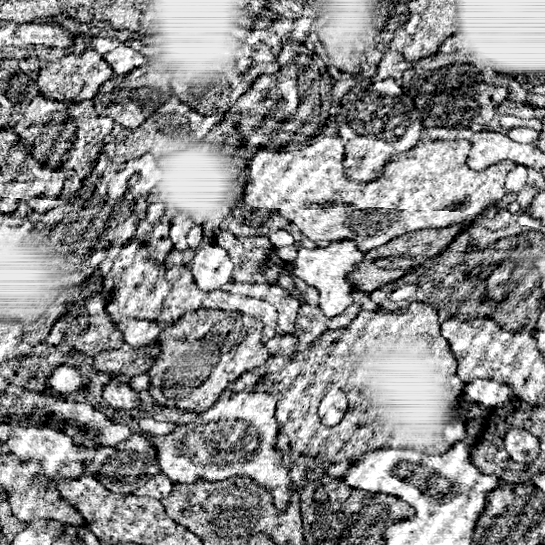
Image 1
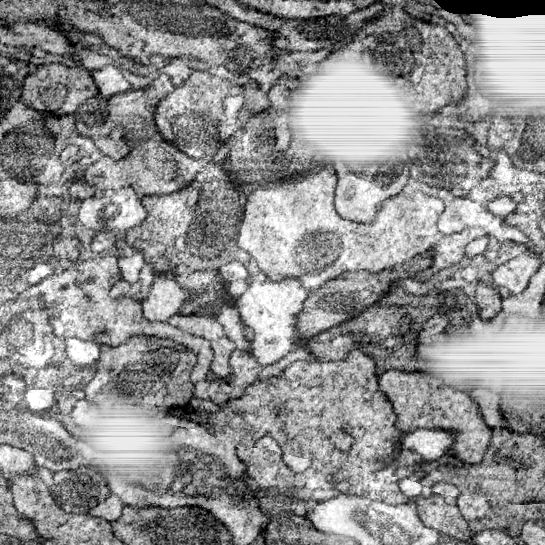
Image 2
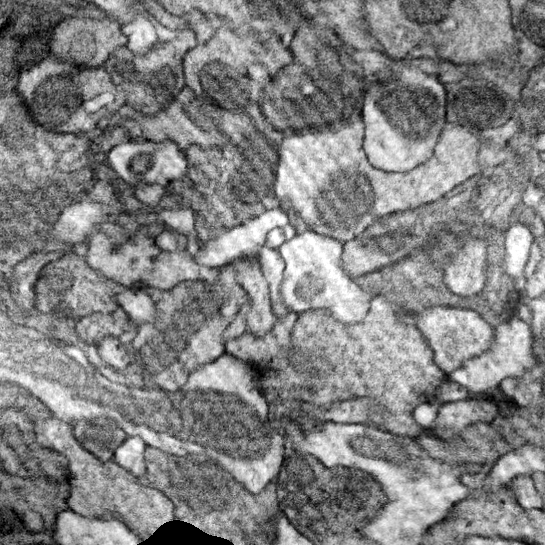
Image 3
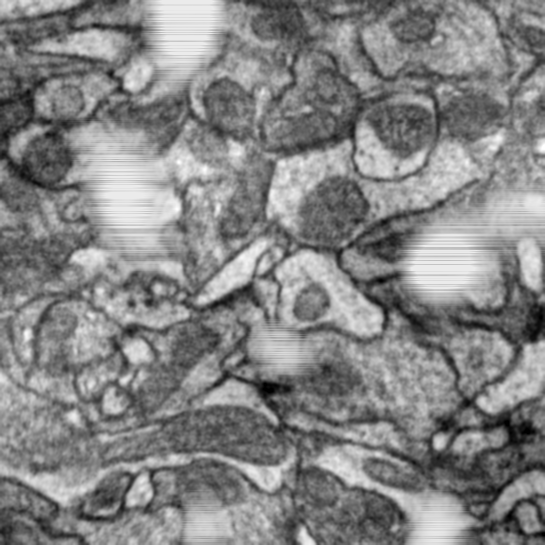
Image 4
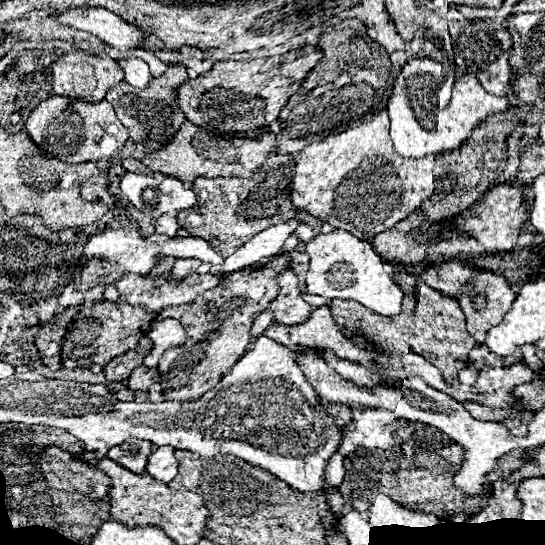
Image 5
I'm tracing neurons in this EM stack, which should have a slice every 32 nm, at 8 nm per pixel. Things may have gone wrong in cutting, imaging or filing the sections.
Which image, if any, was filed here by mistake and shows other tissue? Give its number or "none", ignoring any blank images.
none

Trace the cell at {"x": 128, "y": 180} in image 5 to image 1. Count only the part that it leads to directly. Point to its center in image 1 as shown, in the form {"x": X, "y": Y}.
{"x": 141, "y": 178}

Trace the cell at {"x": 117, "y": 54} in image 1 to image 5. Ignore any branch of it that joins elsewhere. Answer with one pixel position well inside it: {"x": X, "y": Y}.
{"x": 137, "y": 73}

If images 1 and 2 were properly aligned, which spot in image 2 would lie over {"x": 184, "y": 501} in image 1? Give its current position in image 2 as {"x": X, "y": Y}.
{"x": 133, "y": 524}

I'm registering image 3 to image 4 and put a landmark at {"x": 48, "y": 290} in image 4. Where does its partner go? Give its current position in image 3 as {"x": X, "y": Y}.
{"x": 41, "y": 249}

